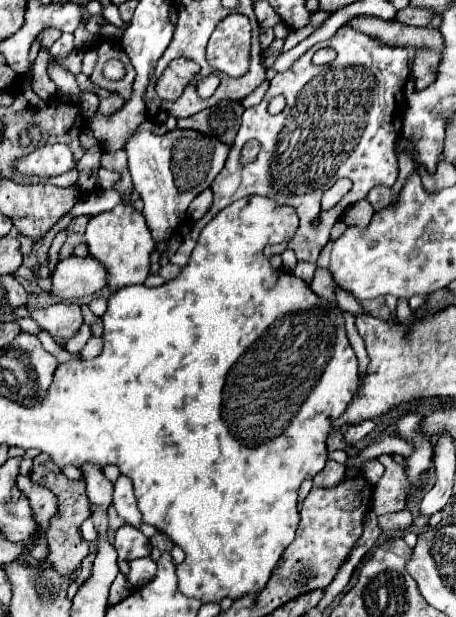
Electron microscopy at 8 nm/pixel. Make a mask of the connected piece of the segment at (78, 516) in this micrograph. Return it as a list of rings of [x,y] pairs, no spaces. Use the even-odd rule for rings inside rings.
[[[41,453],[39,457],[33,459],[33,469],[31,469],[31,481],[33,483],[39,483],[47,489],[51,489],[57,499],[59,499],[59,505],[57,505],[57,515],[51,517],[49,521],[49,527],[47,527],[47,543],[49,543],[49,561],[53,563],[55,571],[73,581],[73,575],[77,575],[77,567],[81,567],[81,561],[85,559],[85,555],[89,555],[89,545],[87,541],[81,537],[81,523],[91,517],[91,509],[89,509],[89,499],[87,499],[87,493],[85,493],[85,483],[83,481],[69,481],[61,475],[61,471],[53,465],[53,461]]]

